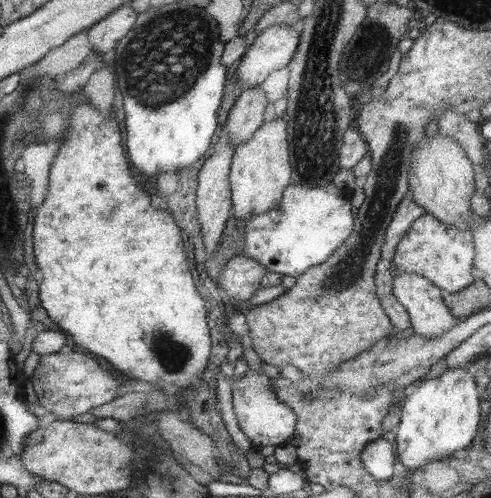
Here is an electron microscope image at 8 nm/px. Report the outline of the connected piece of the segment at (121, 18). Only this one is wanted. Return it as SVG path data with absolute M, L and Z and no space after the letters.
M124 4L90 27L88 39L92 43L92 52L104 55L115 49L117 42L137 21L137 15L138 13L130 4Z

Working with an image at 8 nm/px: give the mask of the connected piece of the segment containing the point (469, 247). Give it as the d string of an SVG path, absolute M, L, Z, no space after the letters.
M424 213L412 222L397 245L393 257L393 270L416 273L433 282L444 292L454 293L468 287L474 281L472 270L475 268L475 255L473 231L458 229L439 221L431 214Z

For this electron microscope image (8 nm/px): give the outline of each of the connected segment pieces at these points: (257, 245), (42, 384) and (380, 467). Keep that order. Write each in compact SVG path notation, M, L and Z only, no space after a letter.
M333 183L321 188L291 184L278 207L247 220L241 256L266 266L269 272L302 275L310 267L323 264L352 235L352 208L348 192Z
M58 351L56 354L42 355L29 380L36 388L39 404L52 414L56 414L60 421L68 421L72 416L84 414L92 408L110 403L124 390L120 378L114 376L110 370L104 370L96 360L78 352L60 354Z
M382 437L377 438L362 451L362 462L368 474L376 480L390 479L396 462L395 444L390 444Z

